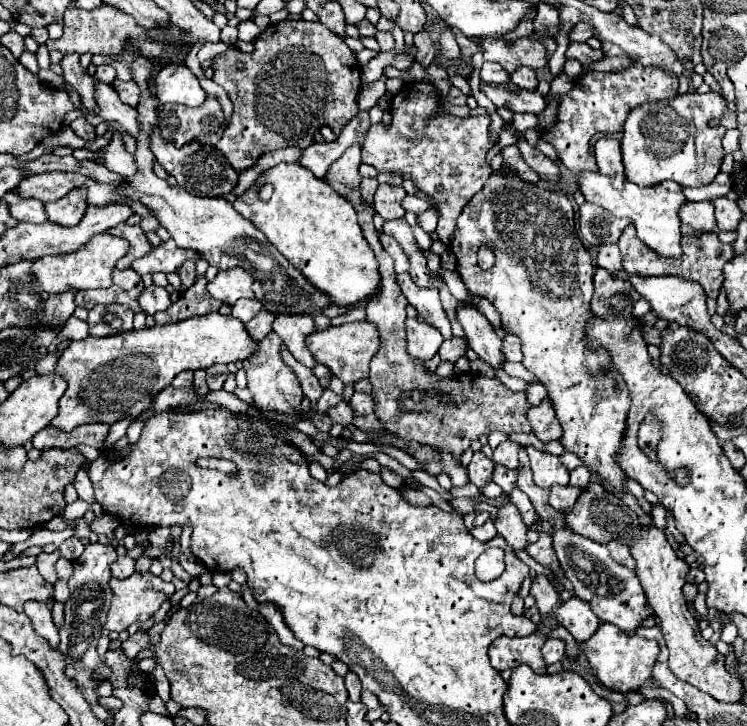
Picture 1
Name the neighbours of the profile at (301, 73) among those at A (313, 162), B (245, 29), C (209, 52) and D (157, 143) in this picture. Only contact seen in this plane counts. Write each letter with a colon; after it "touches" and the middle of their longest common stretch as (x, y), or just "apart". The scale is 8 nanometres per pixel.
A: touches (346, 125)
B: touches (257, 36)
C: touches (222, 53)
D: touches (225, 158)

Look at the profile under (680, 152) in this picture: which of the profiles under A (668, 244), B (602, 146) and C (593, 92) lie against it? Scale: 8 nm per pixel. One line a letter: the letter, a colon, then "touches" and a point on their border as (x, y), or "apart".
A: touches (655, 184)
B: touches (622, 160)
C: touches (643, 105)

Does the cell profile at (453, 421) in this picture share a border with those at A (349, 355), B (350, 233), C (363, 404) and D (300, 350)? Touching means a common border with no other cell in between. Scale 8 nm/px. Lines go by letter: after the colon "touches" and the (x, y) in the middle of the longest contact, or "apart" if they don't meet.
A: touches (378, 345)
B: touches (372, 252)
C: touches (373, 402)
D: apart

